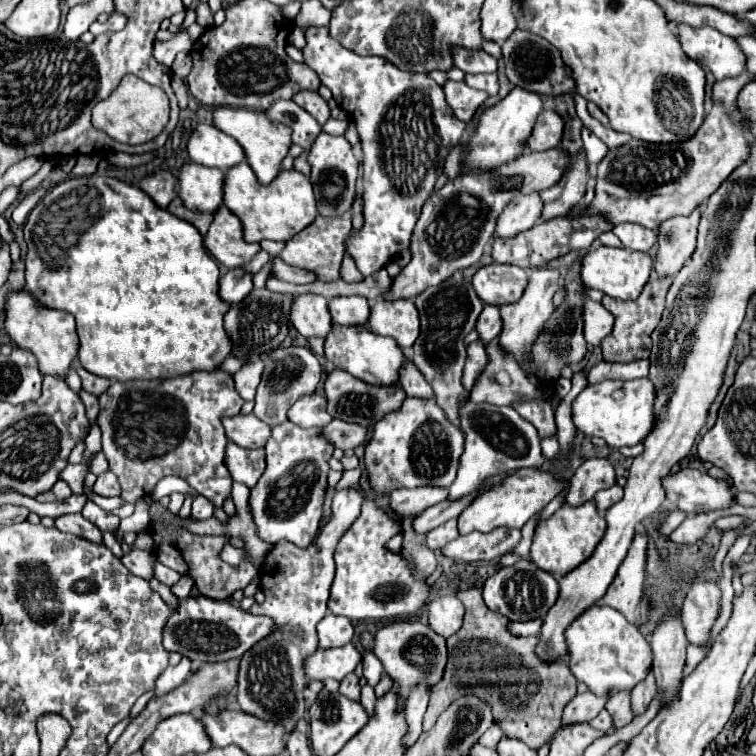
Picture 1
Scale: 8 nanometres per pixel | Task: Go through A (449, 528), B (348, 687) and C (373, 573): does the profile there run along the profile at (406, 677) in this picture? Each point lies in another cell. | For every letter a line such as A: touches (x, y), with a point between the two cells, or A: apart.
A: apart
B: apart
C: touches (399, 618)

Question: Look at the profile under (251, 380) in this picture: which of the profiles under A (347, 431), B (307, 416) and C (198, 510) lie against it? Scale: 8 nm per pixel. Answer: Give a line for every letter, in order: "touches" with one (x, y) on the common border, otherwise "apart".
A: apart
B: apart
C: apart

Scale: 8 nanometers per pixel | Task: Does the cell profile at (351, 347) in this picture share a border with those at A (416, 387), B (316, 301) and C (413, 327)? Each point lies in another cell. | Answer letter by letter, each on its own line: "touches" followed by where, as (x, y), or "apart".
A: touches (398, 369)
B: touches (328, 331)
C: touches (388, 336)

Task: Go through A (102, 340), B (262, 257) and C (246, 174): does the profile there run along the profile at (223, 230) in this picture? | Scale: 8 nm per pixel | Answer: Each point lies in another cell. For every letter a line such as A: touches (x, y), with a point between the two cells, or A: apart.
A: touches (210, 253)
B: touches (252, 258)
C: touches (240, 222)

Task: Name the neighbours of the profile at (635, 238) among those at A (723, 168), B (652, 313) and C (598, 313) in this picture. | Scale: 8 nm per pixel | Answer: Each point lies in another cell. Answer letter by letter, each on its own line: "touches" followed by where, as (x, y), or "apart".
A: touches (636, 224)
B: apart
C: apart

